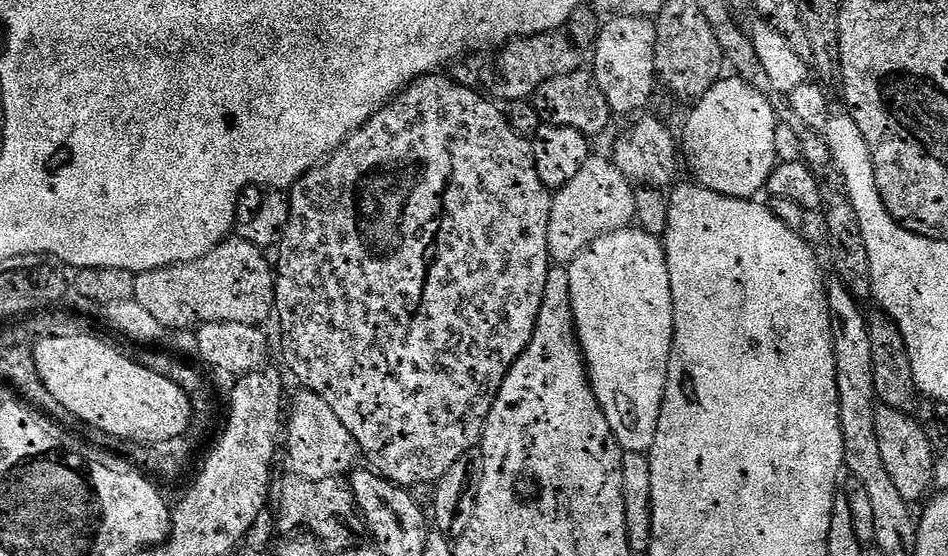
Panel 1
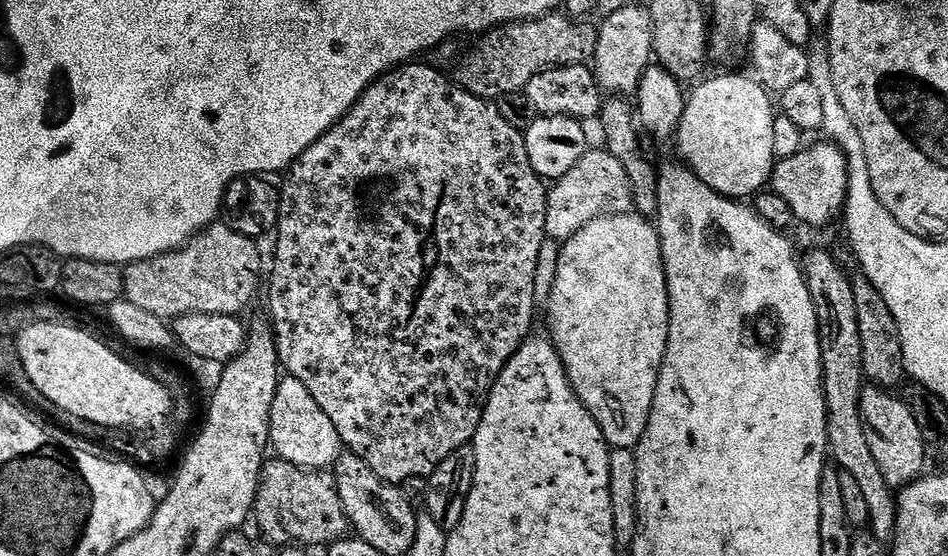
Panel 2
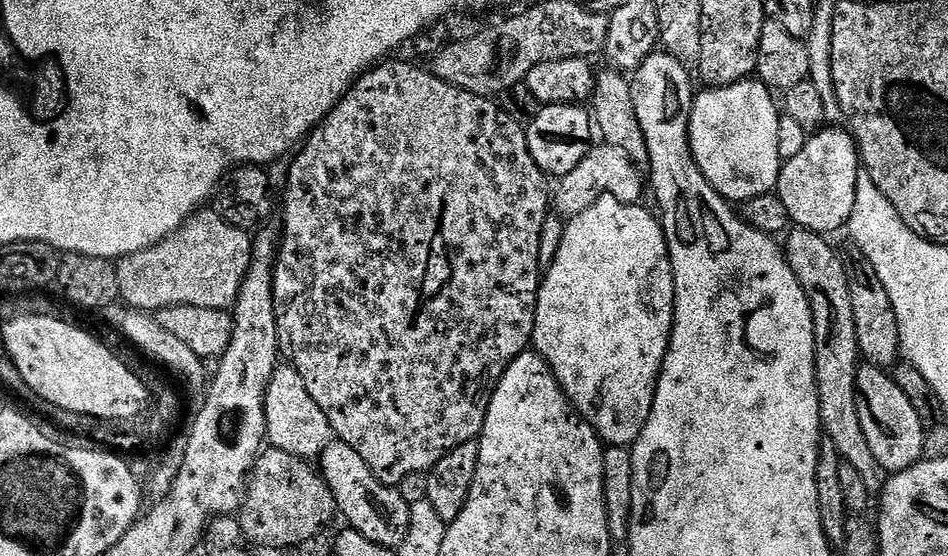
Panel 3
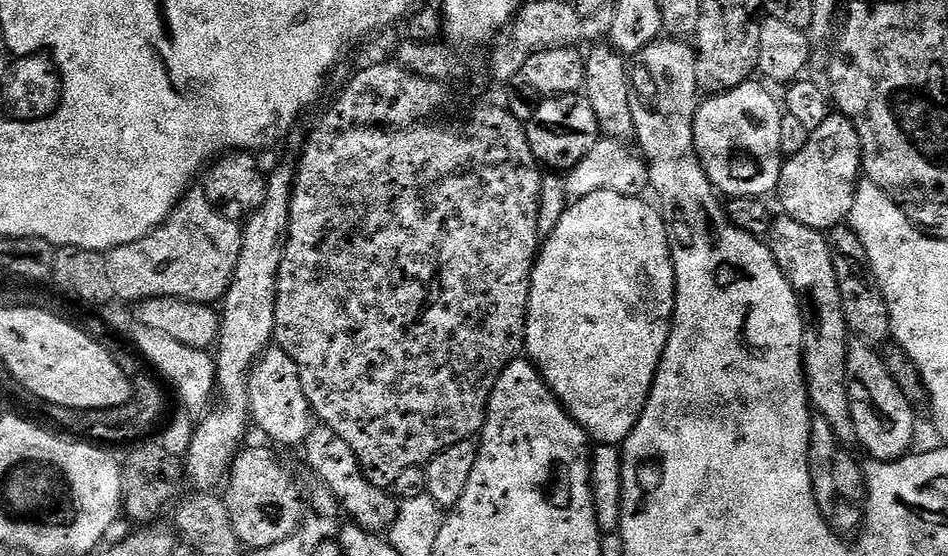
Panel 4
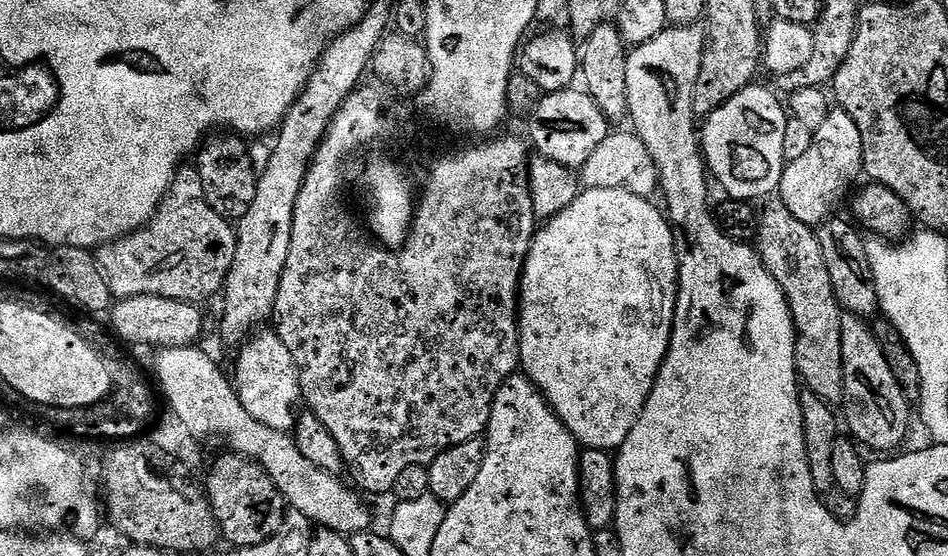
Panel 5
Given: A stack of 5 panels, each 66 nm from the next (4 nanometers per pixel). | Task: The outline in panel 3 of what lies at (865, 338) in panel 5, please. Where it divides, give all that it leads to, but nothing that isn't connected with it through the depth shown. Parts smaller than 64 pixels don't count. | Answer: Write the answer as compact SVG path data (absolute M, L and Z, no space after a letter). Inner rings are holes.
M863 363L856 375L855 396L862 432L877 467L886 474L909 469L925 455L924 428L920 414L905 390L889 376L891 375L885 369Z

